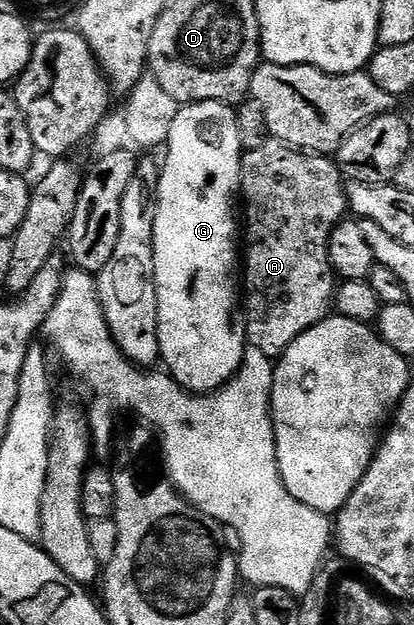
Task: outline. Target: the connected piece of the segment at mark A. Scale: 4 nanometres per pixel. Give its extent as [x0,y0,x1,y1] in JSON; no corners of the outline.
[240,65,393,359]

